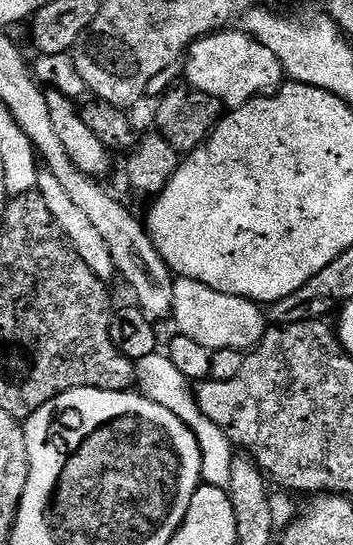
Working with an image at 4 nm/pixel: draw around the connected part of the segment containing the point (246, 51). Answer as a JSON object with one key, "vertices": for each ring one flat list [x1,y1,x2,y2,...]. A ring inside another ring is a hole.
{"vertices":[[235,31,211,33,209,37,195,41,184,62,184,77,189,88,220,99,227,110,247,105,256,97,273,94,284,81,281,63,276,55,263,43]]}

